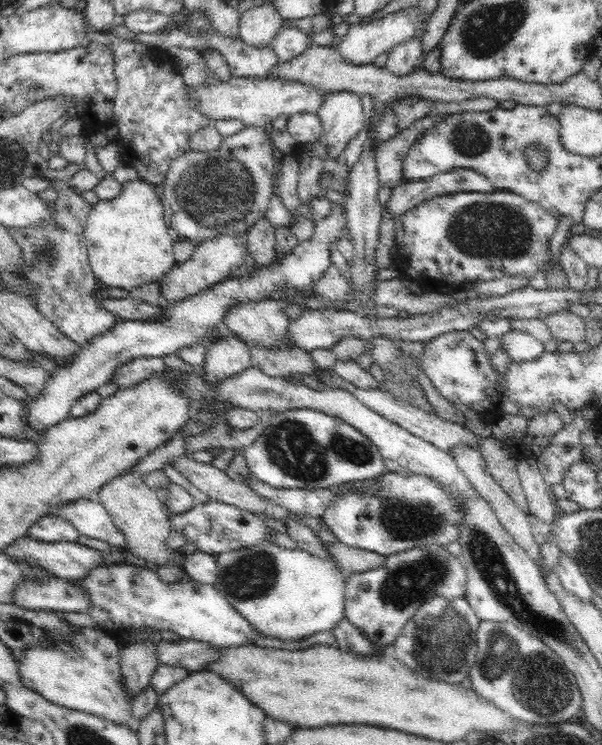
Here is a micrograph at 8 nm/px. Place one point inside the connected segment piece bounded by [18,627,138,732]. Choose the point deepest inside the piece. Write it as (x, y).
(83, 672)

